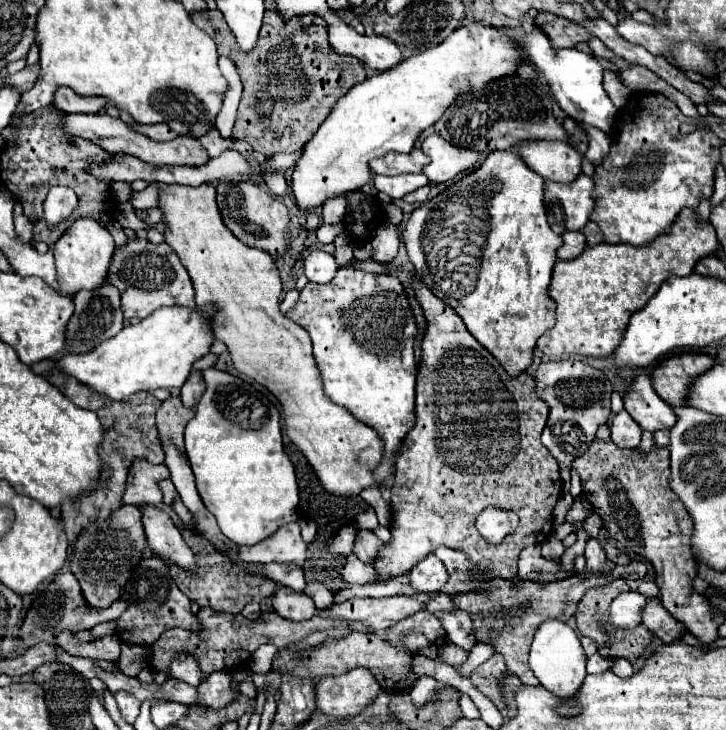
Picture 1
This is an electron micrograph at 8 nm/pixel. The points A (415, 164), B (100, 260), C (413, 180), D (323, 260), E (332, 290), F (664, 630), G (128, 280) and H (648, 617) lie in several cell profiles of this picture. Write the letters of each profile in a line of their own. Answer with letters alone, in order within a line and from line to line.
A
B
C
D
E
F H
G

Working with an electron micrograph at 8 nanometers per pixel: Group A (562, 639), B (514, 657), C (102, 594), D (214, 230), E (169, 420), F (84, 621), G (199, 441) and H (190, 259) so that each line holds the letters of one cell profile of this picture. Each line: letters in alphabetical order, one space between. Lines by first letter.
A
B
C
D H
E
F
G

